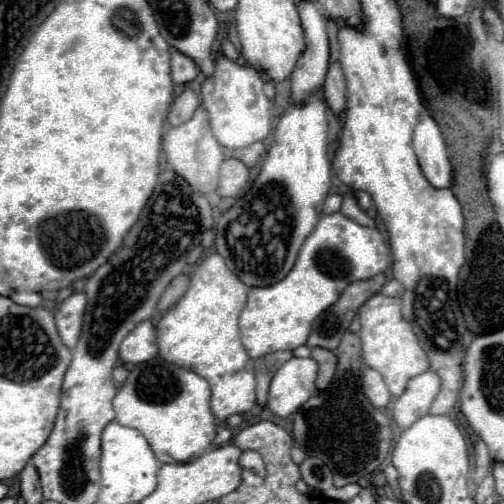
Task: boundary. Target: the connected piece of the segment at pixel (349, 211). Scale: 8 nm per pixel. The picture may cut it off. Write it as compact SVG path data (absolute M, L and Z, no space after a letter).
M346 194L344 196L344 202L342 202L342 210L340 210L344 216L348 216L350 220L356 220L358 224L364 224L364 226L374 226L374 220L368 218L368 214L358 206L356 198L352 194Z

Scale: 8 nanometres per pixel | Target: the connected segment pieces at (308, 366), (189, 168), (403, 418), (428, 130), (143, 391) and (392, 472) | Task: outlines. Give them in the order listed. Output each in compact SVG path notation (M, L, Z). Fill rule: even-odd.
M290 358L280 366L272 378L268 390L268 408L276 416L294 414L314 392L316 360L312 358Z
M198 108L196 114L188 122L176 128L170 128L164 134L162 142L164 142L166 162L170 164L174 172L180 172L180 176L184 176L184 180L188 180L188 184L192 184L192 188L196 188L198 192L204 192L204 194L214 192L216 182L218 182L220 164L224 162L224 148L212 136L208 112L204 108Z
M426 370L408 380L406 390L394 402L392 410L394 422L400 428L408 428L408 424L414 424L420 416L426 416L438 390L440 390L440 378L432 370Z
M430 114L420 116L414 128L412 146L428 182L436 188L448 188L452 180L452 166L442 132Z
M162 358L134 366L114 398L114 412L118 424L136 428L146 436L160 462L188 462L200 456L216 436L208 382Z
M392 464L390 466L386 466L386 470L384 470L384 474L386 474L386 480L388 480L388 486L392 488L392 492L394 492L394 496L402 502L402 492L398 490L398 472L396 472L396 468L392 468Z

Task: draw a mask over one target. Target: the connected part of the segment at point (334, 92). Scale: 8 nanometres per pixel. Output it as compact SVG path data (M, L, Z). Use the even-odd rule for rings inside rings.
M338 60L330 62L326 82L324 82L324 98L334 114L342 114L346 106L346 84L344 84L344 76Z

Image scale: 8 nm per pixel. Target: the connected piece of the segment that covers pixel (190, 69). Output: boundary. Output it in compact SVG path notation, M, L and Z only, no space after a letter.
M174 50L172 52L172 80L176 84L188 84L196 78L196 74L198 74L198 64L186 54Z

